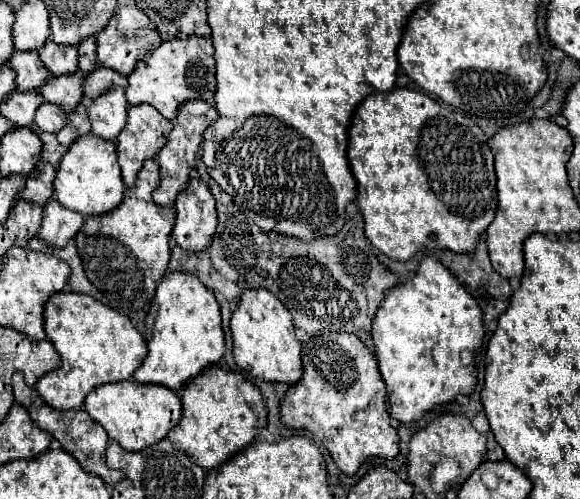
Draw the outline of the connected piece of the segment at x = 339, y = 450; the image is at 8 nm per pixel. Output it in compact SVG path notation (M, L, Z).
M321 330L303 340L303 376L297 384L289 386L281 400L279 418L289 428L303 428L315 434L323 446L331 452L335 464L345 474L355 474L359 464L369 456L393 458L399 452L399 436L391 424L391 416L385 408L385 382L377 370L377 360L369 348L349 332Z

